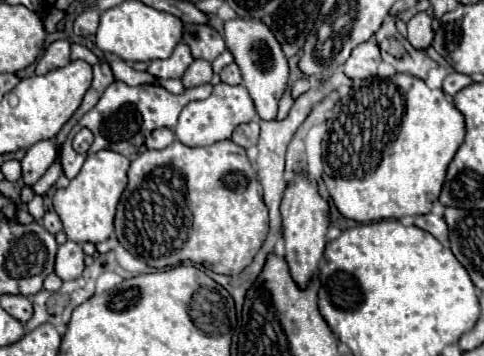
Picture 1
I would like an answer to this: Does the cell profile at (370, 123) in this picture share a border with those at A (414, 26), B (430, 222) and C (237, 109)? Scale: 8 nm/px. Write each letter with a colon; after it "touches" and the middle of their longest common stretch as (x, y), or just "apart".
A: apart
B: touches (425, 214)
C: apart

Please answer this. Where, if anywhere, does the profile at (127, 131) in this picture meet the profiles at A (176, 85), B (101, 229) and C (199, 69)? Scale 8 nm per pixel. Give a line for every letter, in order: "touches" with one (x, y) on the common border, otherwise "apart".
A: touches (168, 90)
B: touches (110, 150)
C: touches (198, 85)

